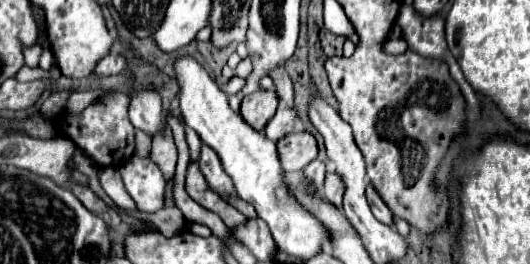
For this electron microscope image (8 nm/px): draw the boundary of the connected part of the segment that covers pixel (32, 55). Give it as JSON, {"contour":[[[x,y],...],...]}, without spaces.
{"contour":[[[34,45],[30,49],[26,49],[26,55],[24,55],[24,61],[28,67],[38,67],[38,61],[42,57],[42,47],[40,45]]]}

